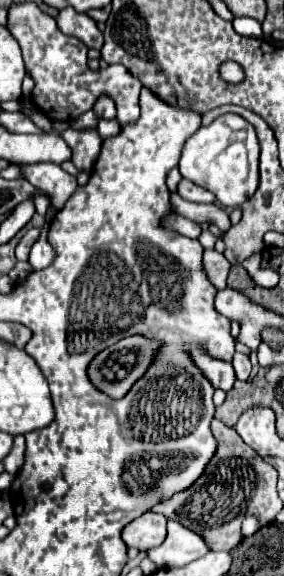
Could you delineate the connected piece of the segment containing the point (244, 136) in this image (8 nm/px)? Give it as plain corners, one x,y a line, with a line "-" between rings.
224,114
210,126
202,126
186,144
180,158
180,172
194,184
210,190
222,206
238,208
250,200
258,188
260,144
256,130
238,114

